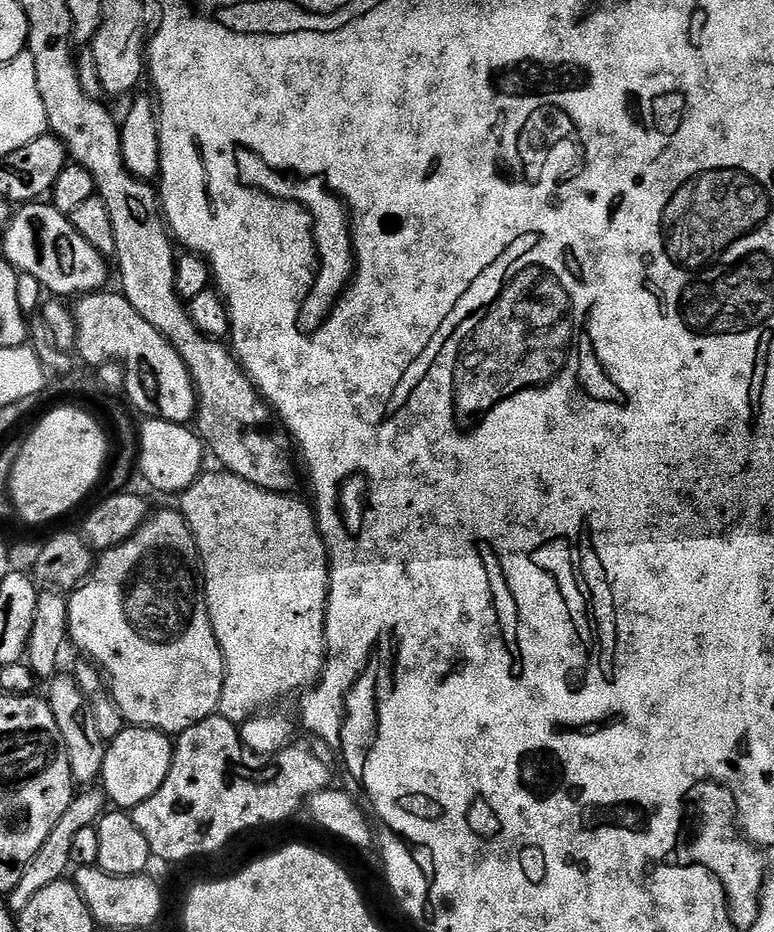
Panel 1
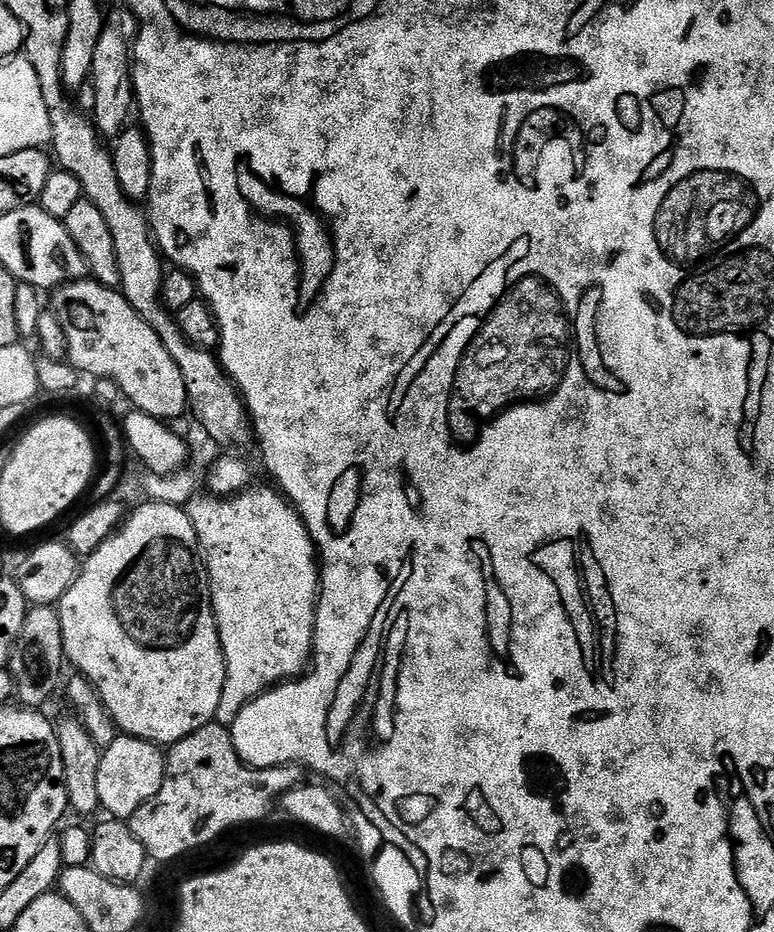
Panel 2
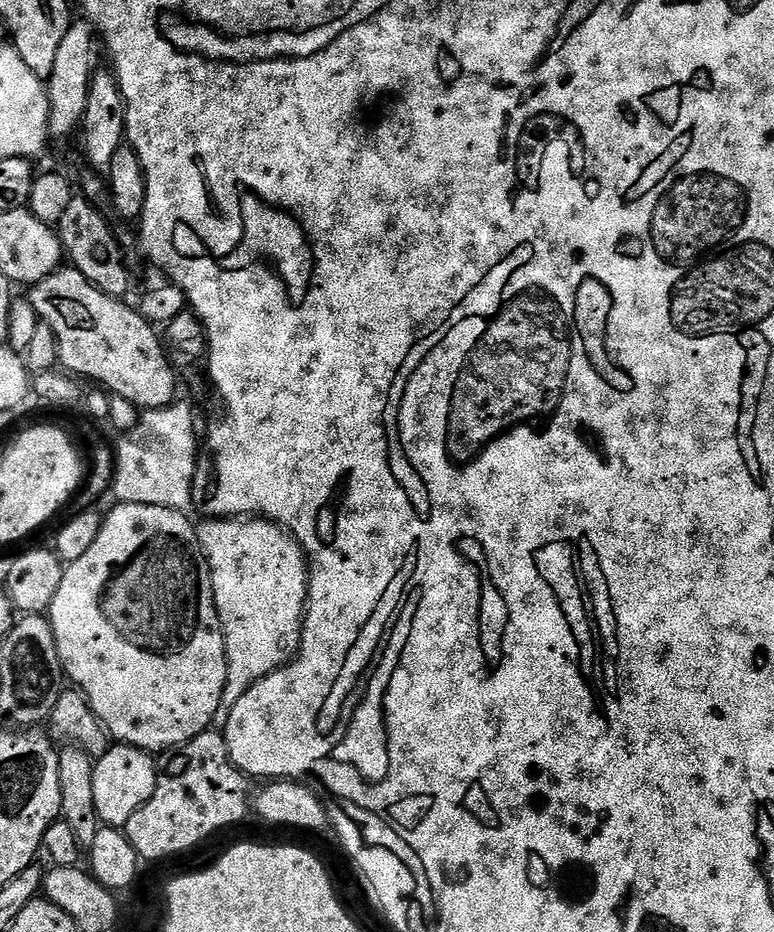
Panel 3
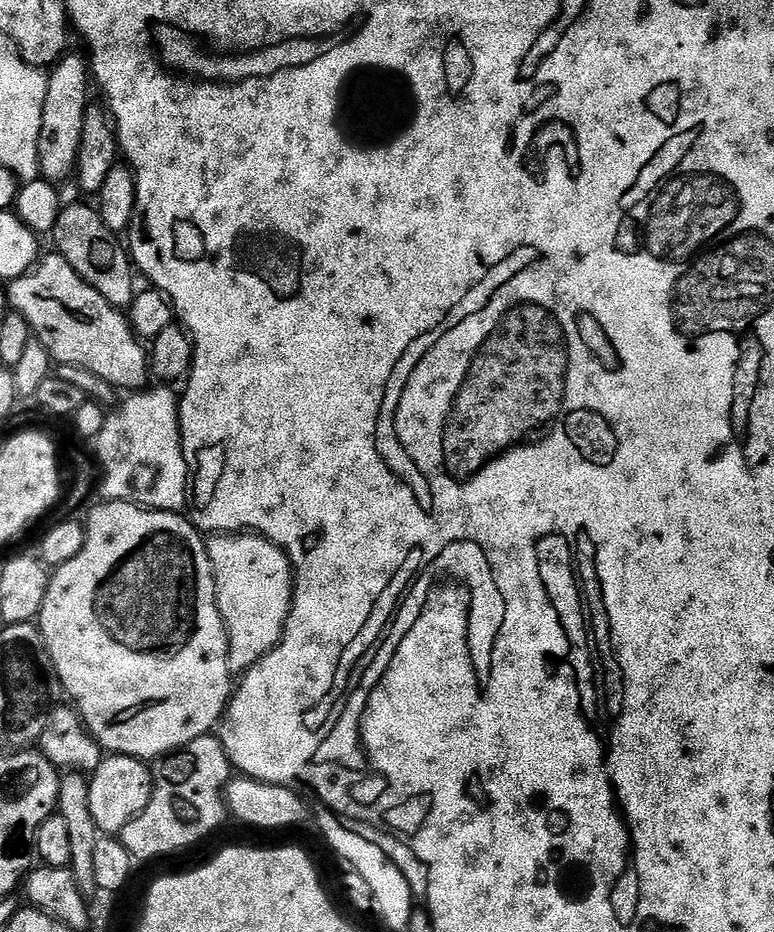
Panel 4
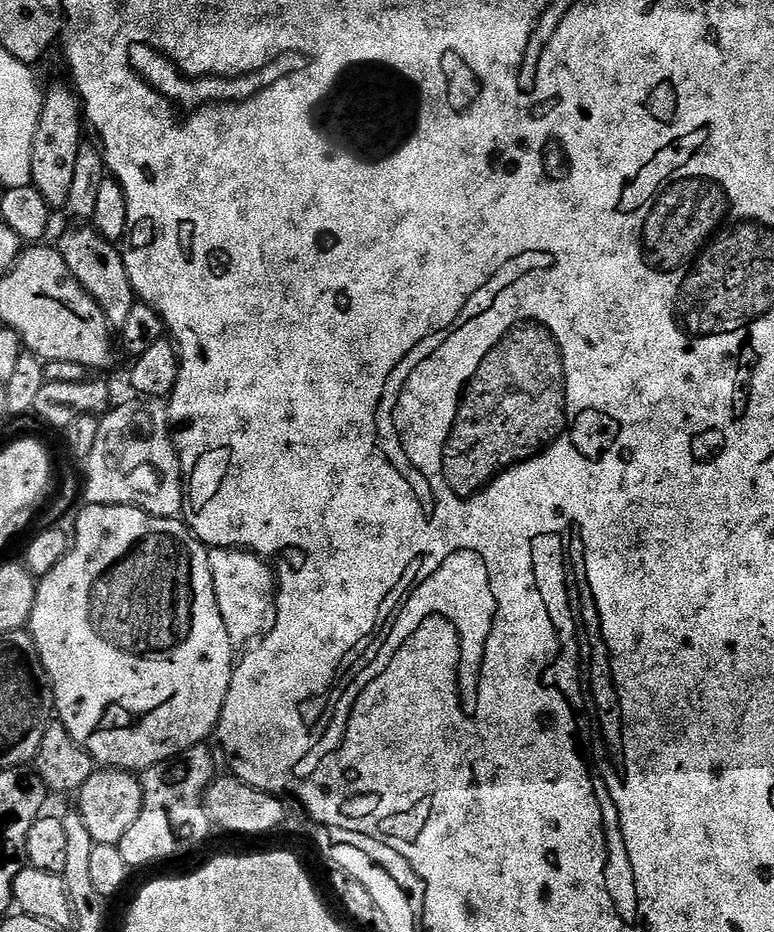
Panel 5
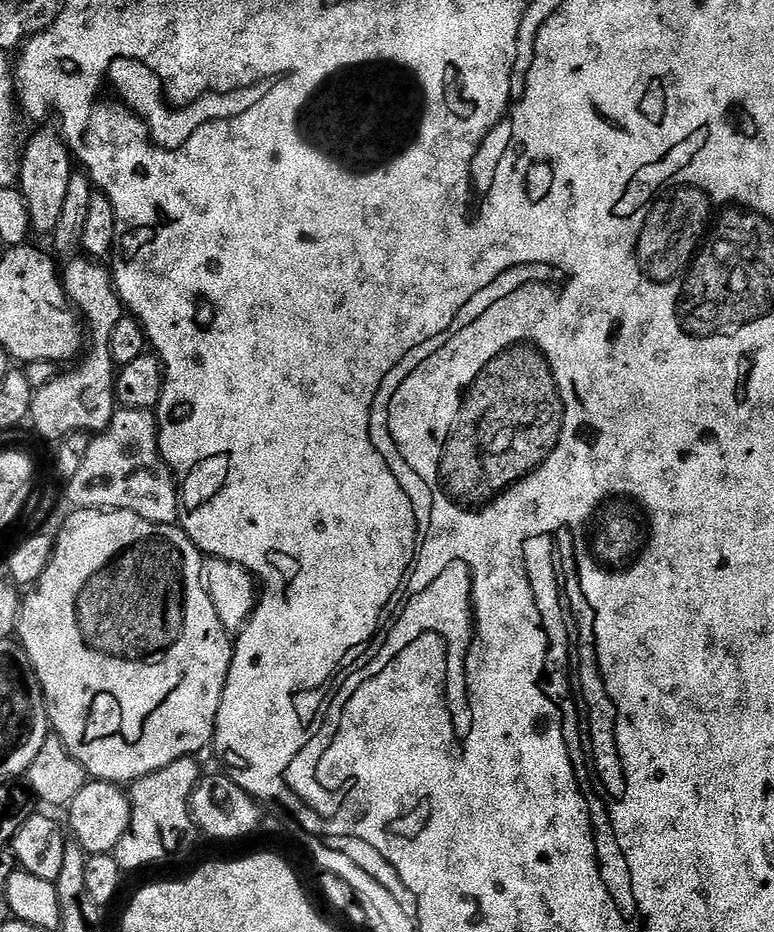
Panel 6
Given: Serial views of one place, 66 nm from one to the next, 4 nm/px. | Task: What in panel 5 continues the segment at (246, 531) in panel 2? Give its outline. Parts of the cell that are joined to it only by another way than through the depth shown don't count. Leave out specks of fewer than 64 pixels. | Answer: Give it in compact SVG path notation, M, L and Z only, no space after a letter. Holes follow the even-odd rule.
M213 548L208 553L208 561L210 562L210 574L214 582L218 610L222 614L222 622L226 622L226 634L230 634L233 645L251 645L265 631L266 621L274 608L276 578L273 565L264 557L257 556L254 552L246 552L243 548Z

